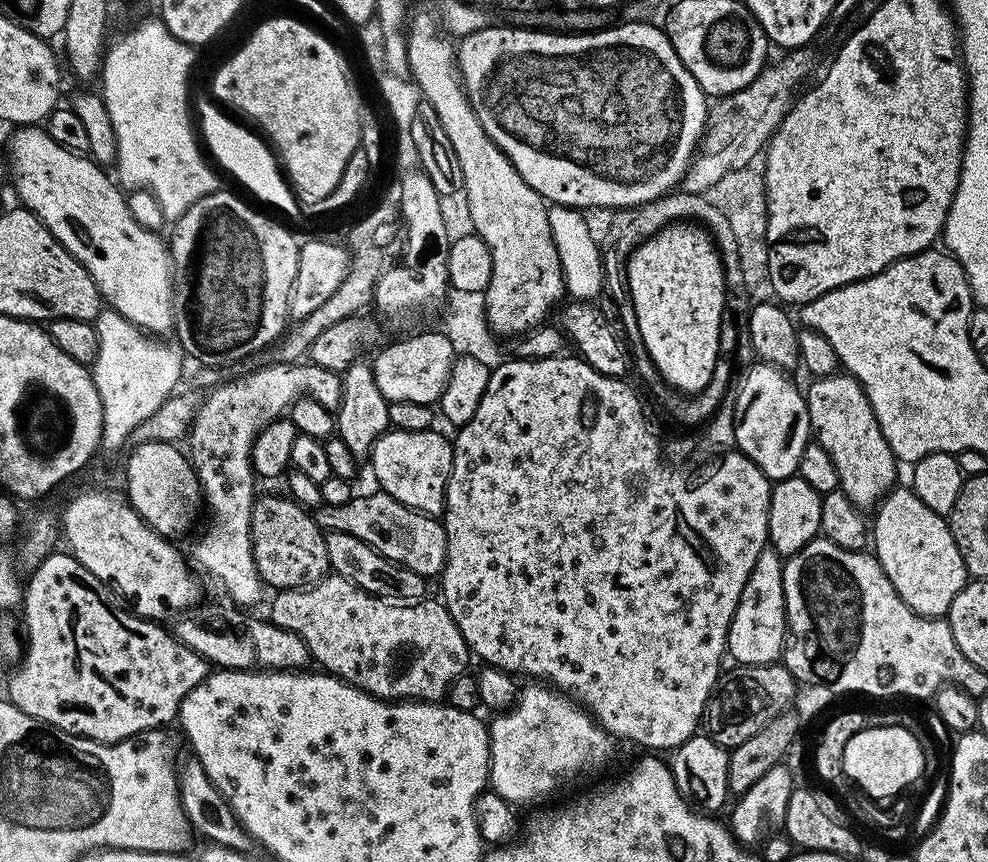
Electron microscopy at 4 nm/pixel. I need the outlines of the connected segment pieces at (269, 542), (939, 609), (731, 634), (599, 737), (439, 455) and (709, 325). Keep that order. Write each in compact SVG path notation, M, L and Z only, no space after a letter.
M287 495L262 496L252 505L252 553L261 581L267 587L269 584L272 590L283 590L306 588L324 579L329 575L330 565L324 541L325 533L316 525L315 515Z
M893 487L875 509L876 520L874 516L874 523L870 528L874 548L876 544L874 555L880 561L882 570L890 578L894 590L902 598L902 602L906 602L906 606L910 606L910 610L929 618L947 617L954 598L958 598L958 594L963 590L965 584L969 583L968 567L964 556L960 553L960 547L956 545L949 521L934 510L930 510L930 506L926 506L926 502L922 502L922 498L918 498L918 494L914 494L911 487L900 487Z
M765 550L758 558L742 590L738 610L734 610L734 618L730 622L728 631L727 652L734 654L740 666L775 664L783 657L788 637L788 611L784 597L784 560L779 552Z
M536 686L540 688L528 688L519 693L518 703L511 710L505 711L503 714L497 715L496 721L490 724L490 739L492 741L492 763L488 766L488 778L490 781L491 791L498 793L504 800L508 801L512 806L518 804L532 804L535 800L544 800L559 784L564 784L567 780L572 780L576 775L580 776L596 776L599 772L604 772L608 768L608 763L616 756L617 741L612 735L602 727L596 720L595 716L588 711L587 708L576 703L575 700L561 694L559 691L553 690L548 686Z
M388 430L381 435L374 448L372 472L379 487L387 496L393 496L407 508L423 512L425 516L439 517L444 511L448 478L452 474L452 444L436 430L401 432Z
M675 222L655 236L643 239L629 255L628 290L636 311L636 329L648 351L654 368L663 380L681 394L699 394L712 381L721 355L720 323L726 311L726 273L713 237L692 222Z

